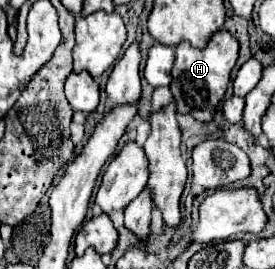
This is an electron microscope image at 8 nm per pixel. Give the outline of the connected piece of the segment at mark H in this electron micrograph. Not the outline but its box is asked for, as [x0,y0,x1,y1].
[170,29,238,121]

